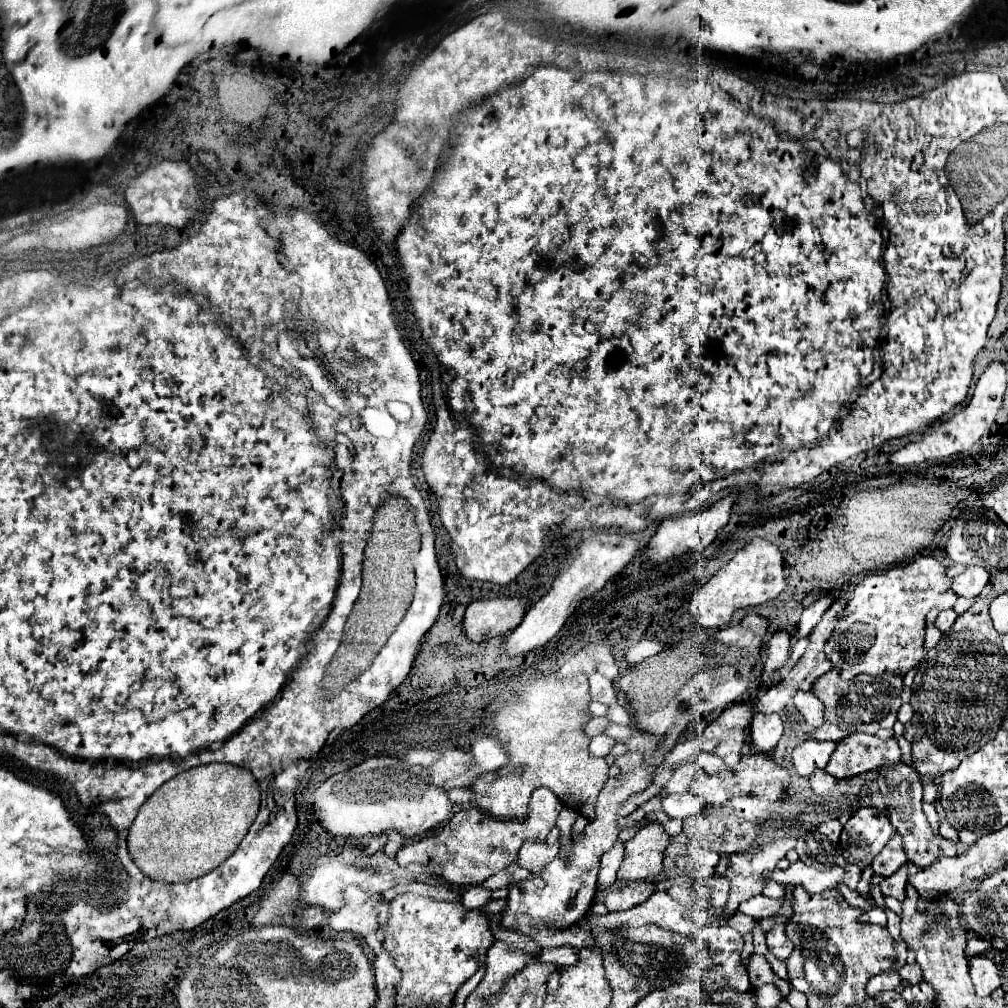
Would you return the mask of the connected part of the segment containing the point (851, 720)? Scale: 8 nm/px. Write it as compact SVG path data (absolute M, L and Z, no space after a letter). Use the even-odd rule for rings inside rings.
M836 668L826 672L812 684L812 694L822 704L826 704L826 722L836 724L842 730L868 732L868 734L874 734L882 728L892 730L896 722L896 712L902 704L900 692L902 692L902 678L898 676L890 676L890 674L886 674L886 678L856 676L852 680L842 680Z

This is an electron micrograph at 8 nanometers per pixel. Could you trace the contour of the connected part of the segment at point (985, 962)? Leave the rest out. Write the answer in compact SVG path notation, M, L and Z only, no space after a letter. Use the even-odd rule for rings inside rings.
M976 956L970 960L970 978L974 982L976 994L986 998L996 988L1000 988L1000 972L998 966L988 956Z

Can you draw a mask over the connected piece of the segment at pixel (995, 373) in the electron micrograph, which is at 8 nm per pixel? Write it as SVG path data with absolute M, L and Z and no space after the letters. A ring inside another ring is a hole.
M998 360L990 362L986 366L986 370L980 374L970 402L960 412L956 412L952 418L948 418L946 422L942 422L940 426L936 426L928 434L924 434L920 440L906 444L902 450L898 450L896 454L892 454L890 462L898 464L898 466L920 464L924 460L934 460L934 458L942 458L942 456L950 456L950 454L958 454L958 452L968 450L984 434L990 432L990 426L994 424L996 414L998 414L998 410L1002 406L1004 392L1006 392L1006 364L998 362Z

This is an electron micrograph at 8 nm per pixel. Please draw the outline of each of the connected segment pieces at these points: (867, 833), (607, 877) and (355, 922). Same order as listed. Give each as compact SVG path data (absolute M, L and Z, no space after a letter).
M876 808L856 810L844 824L844 858L848 862L862 862L862 866L868 866L894 832L896 830L890 824L890 818Z
M620 842L614 844L602 856L602 860L600 860L600 874L598 874L598 890L604 890L604 888L608 888L610 884L616 882L616 872L620 868L622 856L624 856L624 846Z
M380 896L368 898L360 904L346 904L342 910L328 916L328 928L334 932L348 930L360 936L366 936L368 932L376 930L376 914L372 910L372 900L380 900Z

